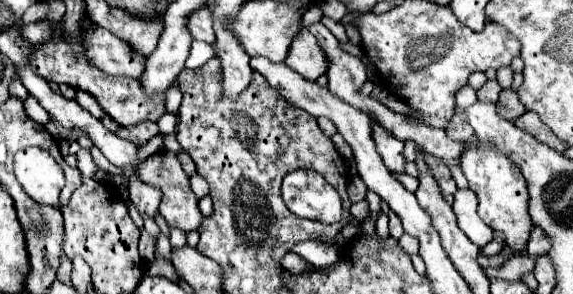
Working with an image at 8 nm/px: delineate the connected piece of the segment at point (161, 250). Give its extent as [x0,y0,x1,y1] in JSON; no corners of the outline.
[154,235,172,261]

